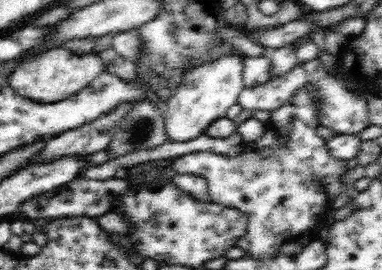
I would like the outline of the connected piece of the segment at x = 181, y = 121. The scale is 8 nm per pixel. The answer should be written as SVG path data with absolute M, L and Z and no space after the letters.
M234 49L215 60L198 64L182 75L181 82L172 90L172 97L163 107L166 112L165 133L169 141L190 141L202 135L210 123L225 117L226 111L237 104L237 97L245 88L242 77L245 60L246 56Z

